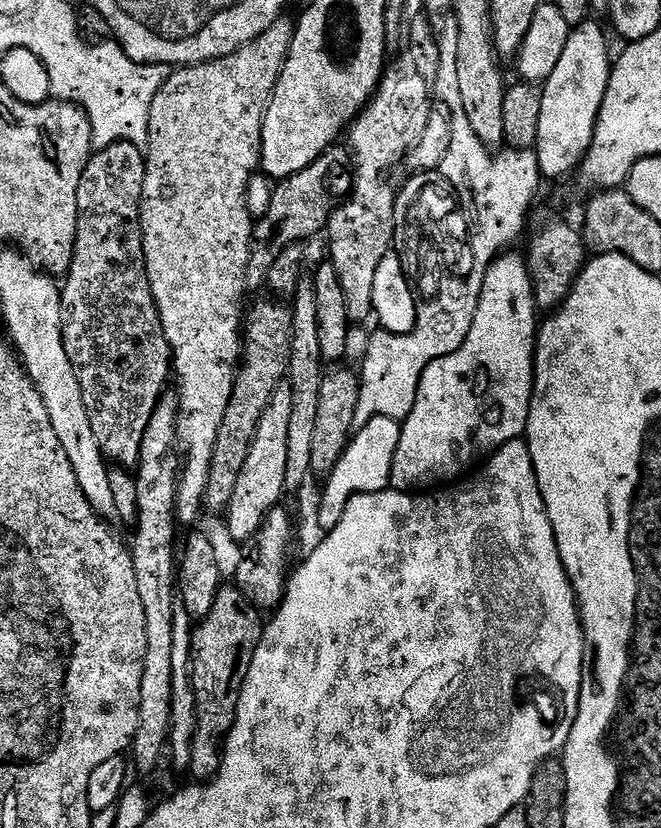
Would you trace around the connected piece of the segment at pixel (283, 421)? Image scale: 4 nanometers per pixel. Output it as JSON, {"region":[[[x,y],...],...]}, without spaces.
{"region":[[[287,382],[278,386],[274,398],[270,398],[270,406],[266,406],[266,414],[262,414],[262,422],[248,458],[244,463],[244,472],[239,475],[238,486],[234,488],[232,501],[226,509],[228,516],[228,532],[236,540],[247,542],[256,535],[262,522],[281,503],[286,495],[286,454],[290,454],[290,414],[294,414],[294,398],[292,387]]]}

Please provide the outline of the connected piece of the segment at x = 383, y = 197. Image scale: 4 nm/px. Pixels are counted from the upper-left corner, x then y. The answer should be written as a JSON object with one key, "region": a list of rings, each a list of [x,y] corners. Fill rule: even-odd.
{"region":[[[384,96],[380,104],[369,103],[347,133],[347,143],[354,157],[352,194],[333,212],[326,232],[332,235],[330,262],[334,270],[338,270],[338,279],[342,281],[349,321],[368,322],[364,320],[373,319],[374,278],[382,258],[393,251],[396,235],[394,210],[398,188],[388,181],[388,175],[399,164],[405,163],[411,152],[408,140],[416,136],[416,128],[420,128],[420,124],[426,124],[424,108],[396,108],[396,104],[388,104],[388,96]]]}

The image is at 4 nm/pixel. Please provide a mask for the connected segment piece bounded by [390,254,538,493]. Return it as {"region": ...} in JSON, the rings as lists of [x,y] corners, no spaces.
{"region":[[[512,254],[501,255],[496,263],[489,266],[488,273],[484,275],[484,285],[480,291],[476,312],[472,315],[472,325],[470,326],[470,334],[466,338],[466,342],[461,348],[454,350],[454,354],[430,362],[430,366],[426,366],[426,370],[422,374],[420,389],[416,395],[416,401],[414,402],[414,410],[402,421],[400,445],[394,454],[394,466],[392,467],[392,479],[390,484],[395,491],[415,493],[417,490],[435,489],[445,482],[459,481],[461,477],[465,475],[463,472],[466,471],[475,460],[481,459],[480,461],[483,461],[506,442],[521,439],[521,437],[527,433],[528,419],[530,418],[530,410],[532,409],[532,401],[536,390],[536,333],[538,331],[538,319],[536,320],[536,315],[538,315],[536,290],[529,261],[525,259],[525,257],[523,260],[520,256],[508,255]]]}

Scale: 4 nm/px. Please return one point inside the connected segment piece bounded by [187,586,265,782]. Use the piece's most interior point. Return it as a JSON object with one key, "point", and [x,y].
{"point":[223,644]}

